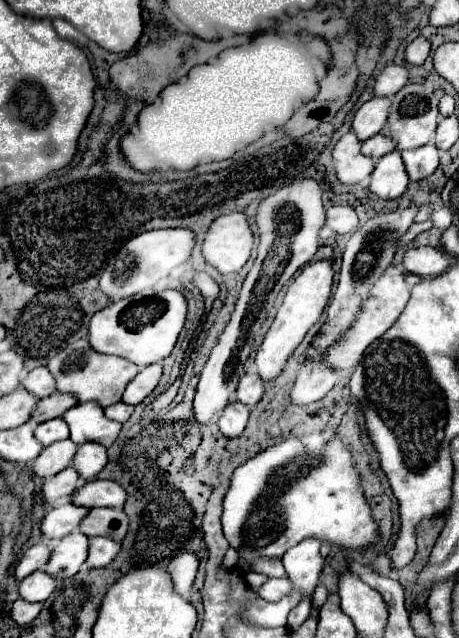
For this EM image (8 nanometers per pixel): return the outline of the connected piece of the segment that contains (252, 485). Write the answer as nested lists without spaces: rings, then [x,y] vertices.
[[[338,436],[330,440],[318,454],[306,452],[306,446],[300,438],[288,438],[258,452],[254,458],[238,466],[232,474],[230,490],[224,498],[222,526],[226,540],[240,554],[238,566],[242,570],[248,570],[248,564],[256,556],[280,558],[288,548],[292,548],[292,540],[318,538],[328,544],[340,546],[346,552],[364,552],[366,546],[376,544],[380,540],[378,524],[372,518],[372,510],[364,498],[364,488],[360,484],[360,474],[356,470],[352,452]]]

